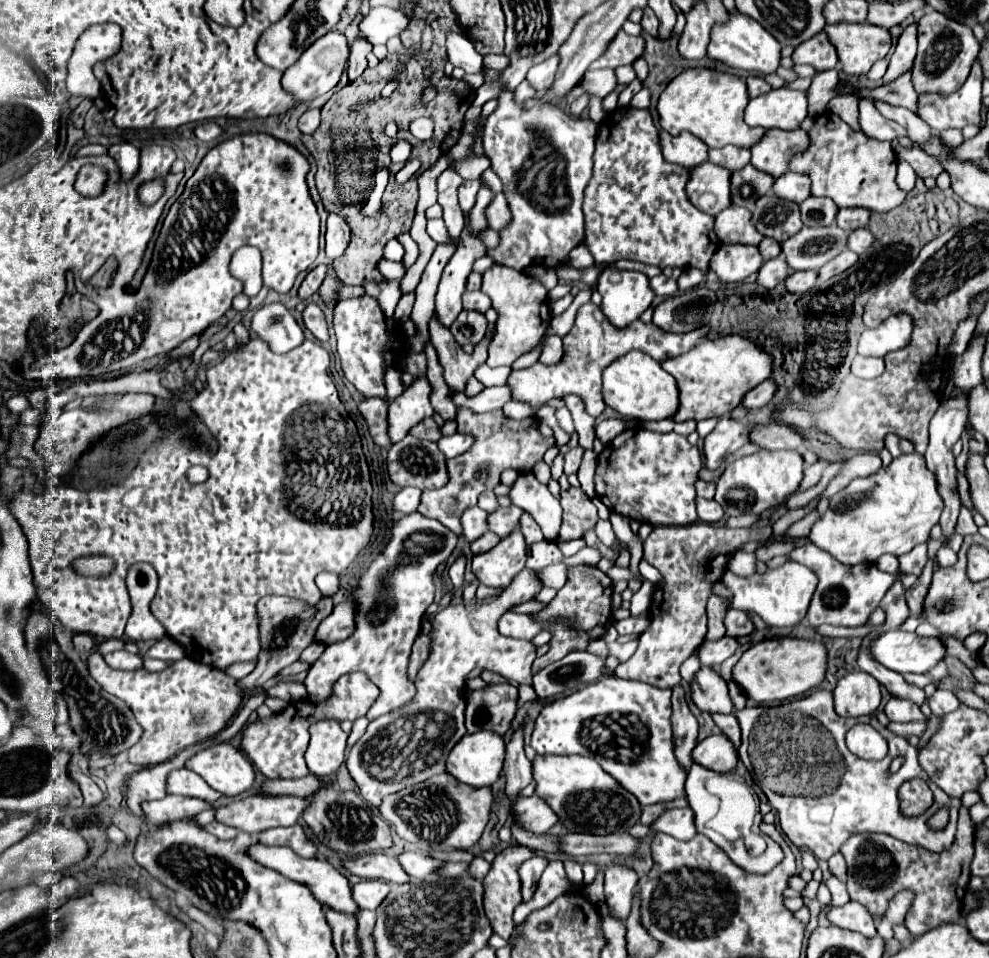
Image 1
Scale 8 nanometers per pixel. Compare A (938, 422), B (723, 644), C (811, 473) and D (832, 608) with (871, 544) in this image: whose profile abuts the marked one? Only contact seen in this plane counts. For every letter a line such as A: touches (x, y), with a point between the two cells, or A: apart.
A: touches (936, 486)
B: apart
C: apart
D: touches (837, 560)

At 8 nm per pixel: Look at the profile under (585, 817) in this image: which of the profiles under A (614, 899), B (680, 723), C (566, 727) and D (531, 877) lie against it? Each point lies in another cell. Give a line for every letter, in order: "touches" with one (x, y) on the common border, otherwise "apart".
A: apart
B: apart
C: touches (601, 767)
D: apart

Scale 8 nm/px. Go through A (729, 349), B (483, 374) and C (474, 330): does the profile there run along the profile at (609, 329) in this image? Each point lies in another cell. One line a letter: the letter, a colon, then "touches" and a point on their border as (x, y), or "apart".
A: touches (686, 351)
B: touches (507, 376)
C: apart

